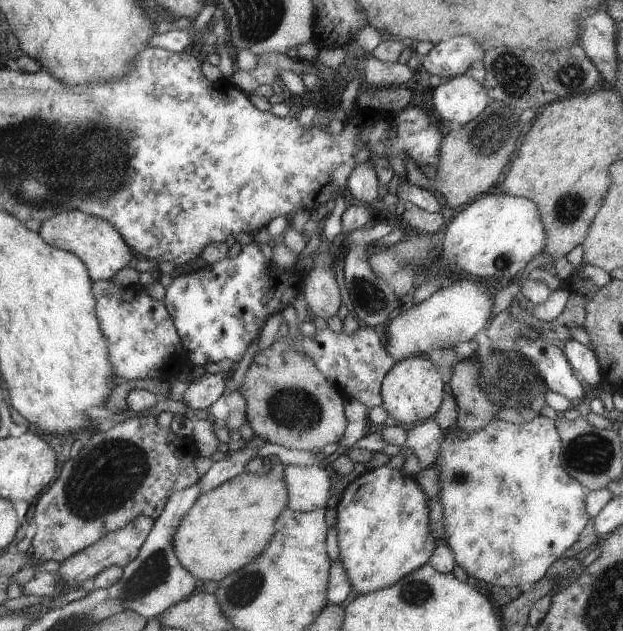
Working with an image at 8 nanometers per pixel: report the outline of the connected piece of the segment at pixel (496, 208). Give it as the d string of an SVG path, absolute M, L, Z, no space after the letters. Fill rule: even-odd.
M481 195L468 202L448 223L440 236L442 257L474 277L494 277L498 281L510 279L516 271L540 253L546 240L546 230L539 211L530 199L500 195Z

